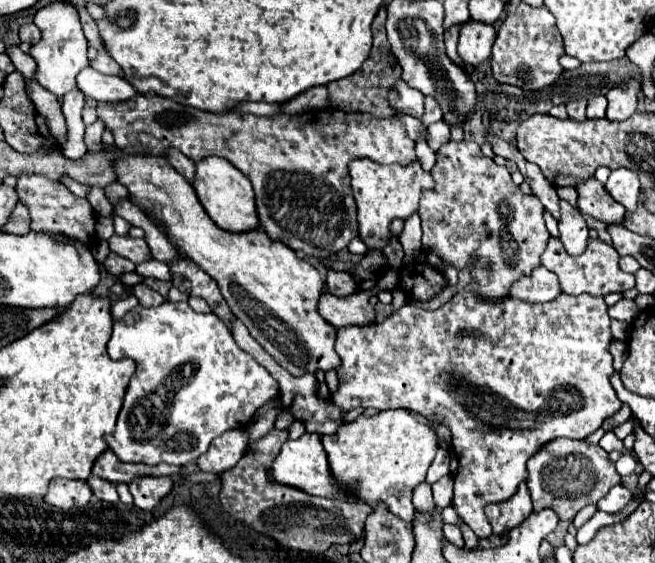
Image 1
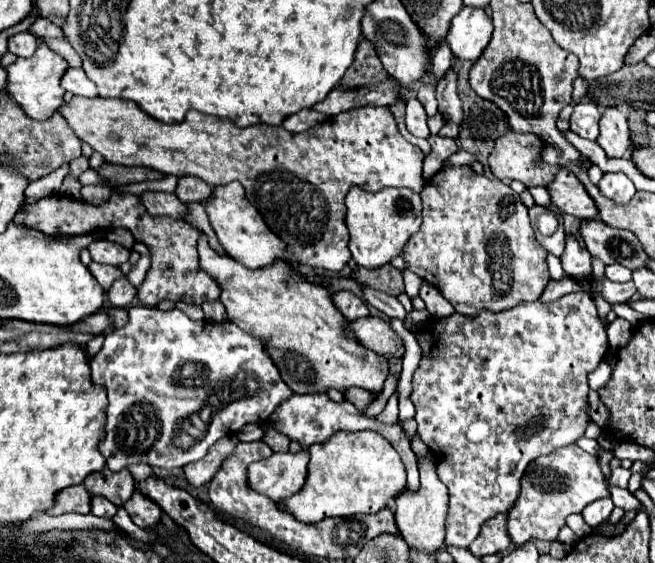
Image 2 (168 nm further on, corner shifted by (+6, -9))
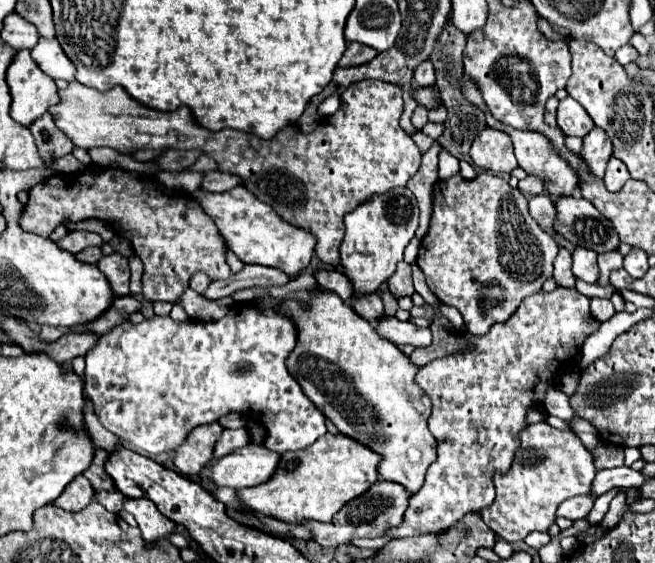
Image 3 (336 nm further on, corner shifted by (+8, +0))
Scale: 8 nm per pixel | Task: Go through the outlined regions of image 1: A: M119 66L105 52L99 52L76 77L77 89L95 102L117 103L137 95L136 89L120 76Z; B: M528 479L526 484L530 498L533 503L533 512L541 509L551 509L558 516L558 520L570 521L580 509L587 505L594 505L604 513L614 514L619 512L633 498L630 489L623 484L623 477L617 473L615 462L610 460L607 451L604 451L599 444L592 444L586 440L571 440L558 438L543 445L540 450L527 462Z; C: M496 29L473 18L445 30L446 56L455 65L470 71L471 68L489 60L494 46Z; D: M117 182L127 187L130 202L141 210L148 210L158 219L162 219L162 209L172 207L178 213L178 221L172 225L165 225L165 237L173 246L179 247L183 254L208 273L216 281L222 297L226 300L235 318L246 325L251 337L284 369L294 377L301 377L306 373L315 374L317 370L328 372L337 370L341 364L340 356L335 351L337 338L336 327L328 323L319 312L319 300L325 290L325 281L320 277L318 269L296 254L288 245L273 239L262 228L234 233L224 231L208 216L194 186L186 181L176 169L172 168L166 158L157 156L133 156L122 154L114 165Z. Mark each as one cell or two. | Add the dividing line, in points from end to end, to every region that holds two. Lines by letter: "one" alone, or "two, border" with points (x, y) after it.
A: two, border (89, 66), (106, 74), (119, 75)
B: two, border (622, 484), (615, 484), (594, 505)
C: two, border (461, 24), (458, 30), (456, 50), (462, 61), (470, 68)
D: one

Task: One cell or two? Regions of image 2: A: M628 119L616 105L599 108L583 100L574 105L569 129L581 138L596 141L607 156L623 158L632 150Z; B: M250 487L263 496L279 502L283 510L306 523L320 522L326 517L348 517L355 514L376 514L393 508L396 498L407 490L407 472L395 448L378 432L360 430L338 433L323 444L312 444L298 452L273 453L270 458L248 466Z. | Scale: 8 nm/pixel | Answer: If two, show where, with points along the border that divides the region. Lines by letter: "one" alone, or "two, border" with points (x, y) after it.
A: two, border (602, 108), (598, 121), (596, 140)
B: two, border (307, 448), (309, 459), (306, 480), (302, 488), (297, 493), (279, 502)

